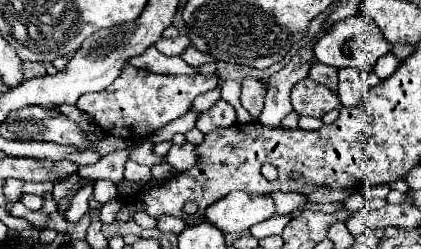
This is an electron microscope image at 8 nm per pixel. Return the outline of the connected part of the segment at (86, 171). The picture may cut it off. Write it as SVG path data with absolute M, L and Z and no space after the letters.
M130 144L124 150L112 152L103 156L96 164L90 166L80 166L78 174L82 178L90 178L90 180L98 180L98 178L106 178L112 180L114 184L120 184L124 180L122 172L124 172L124 164L128 160L128 154L136 148L136 144Z

